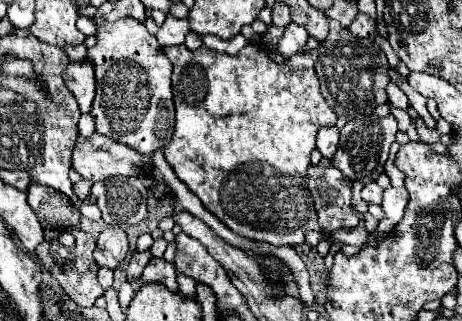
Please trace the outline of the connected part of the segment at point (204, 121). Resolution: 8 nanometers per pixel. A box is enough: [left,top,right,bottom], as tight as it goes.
[163,43,337,245]

